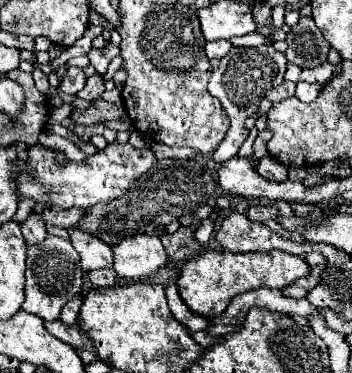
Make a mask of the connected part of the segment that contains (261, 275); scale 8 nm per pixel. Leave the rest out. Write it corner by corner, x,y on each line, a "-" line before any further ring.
206,251
190,259
176,281
182,301
192,313
202,317
216,317
224,313
228,303
250,289
272,287
284,289
292,285
298,277
308,275
308,263
302,257
290,255
286,251
268,251
268,253
230,253
230,251

